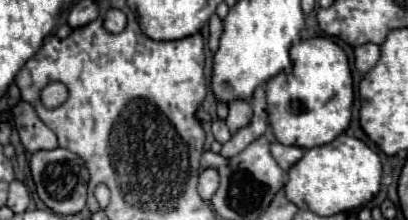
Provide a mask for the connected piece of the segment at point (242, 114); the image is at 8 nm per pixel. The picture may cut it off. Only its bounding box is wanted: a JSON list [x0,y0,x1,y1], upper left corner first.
[228,100,250,134]

